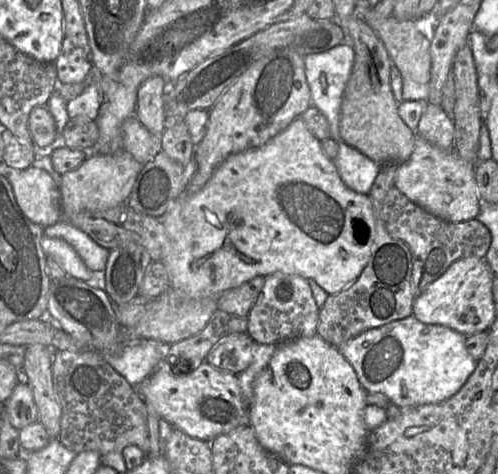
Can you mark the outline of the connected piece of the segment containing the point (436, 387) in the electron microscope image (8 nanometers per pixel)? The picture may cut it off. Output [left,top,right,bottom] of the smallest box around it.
[339,315,475,408]

